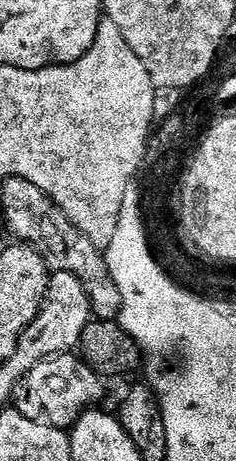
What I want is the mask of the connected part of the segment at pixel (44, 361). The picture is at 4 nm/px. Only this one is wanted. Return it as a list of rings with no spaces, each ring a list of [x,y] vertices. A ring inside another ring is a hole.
[[[73,352],[52,353],[36,362],[24,374],[26,393],[39,409],[41,420],[57,429],[69,430],[79,415],[87,408],[99,404],[102,397],[103,378],[82,362]]]

